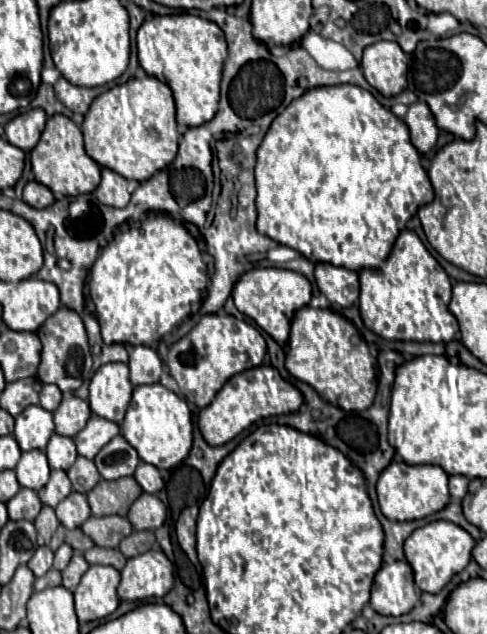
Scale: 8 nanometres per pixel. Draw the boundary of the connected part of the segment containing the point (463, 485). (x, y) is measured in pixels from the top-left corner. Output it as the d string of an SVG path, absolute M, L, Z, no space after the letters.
M454 475L450 477L450 495L452 495L452 501L462 501L464 495L468 493L468 477L462 477L462 475Z

